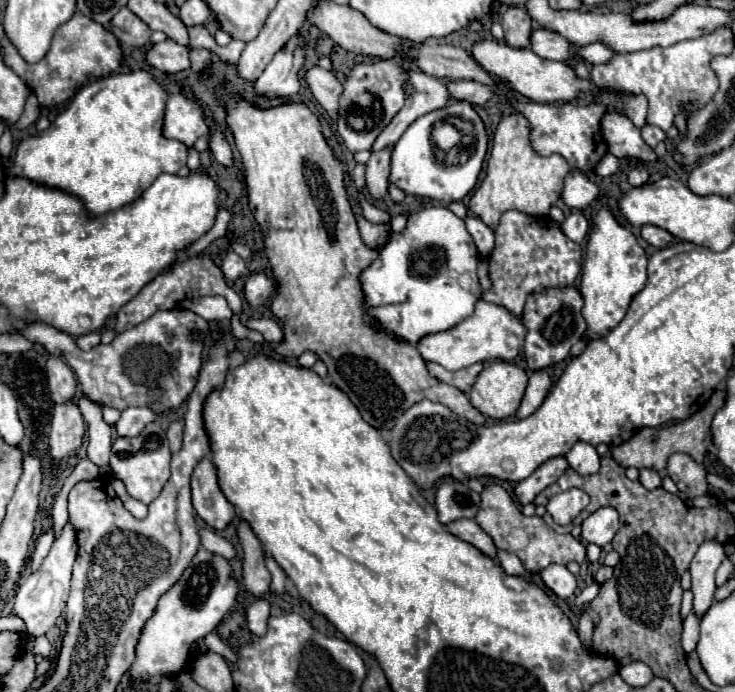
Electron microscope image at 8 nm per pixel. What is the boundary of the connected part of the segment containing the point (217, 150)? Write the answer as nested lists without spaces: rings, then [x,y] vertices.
[[[210,124],[210,130],[212,130],[212,134],[210,134],[210,152],[214,154],[214,158],[220,164],[230,168],[232,166],[232,148],[230,148],[228,140],[216,128],[212,128],[212,124]]]

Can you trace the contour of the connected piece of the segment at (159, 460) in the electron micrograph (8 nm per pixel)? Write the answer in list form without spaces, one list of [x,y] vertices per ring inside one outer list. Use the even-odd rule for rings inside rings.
[[[150,424],[138,438],[116,438],[116,442],[112,444],[110,466],[114,474],[118,474],[118,478],[124,482],[126,492],[132,498],[150,504],[170,478],[170,448],[160,424]]]

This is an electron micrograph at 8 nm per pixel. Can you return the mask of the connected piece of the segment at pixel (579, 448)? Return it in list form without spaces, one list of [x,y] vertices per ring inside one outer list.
[[[576,442],[572,450],[566,454],[566,460],[570,468],[574,468],[582,476],[590,476],[600,470],[600,456],[596,448],[588,442]]]

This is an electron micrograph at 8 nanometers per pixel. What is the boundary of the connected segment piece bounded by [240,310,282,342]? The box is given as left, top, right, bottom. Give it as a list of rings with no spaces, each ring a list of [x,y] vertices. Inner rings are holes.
[[[244,310],[240,312],[240,322],[250,328],[250,330],[256,330],[260,332],[268,342],[280,342],[282,340],[282,328],[276,320],[272,318],[252,318],[248,316]]]

